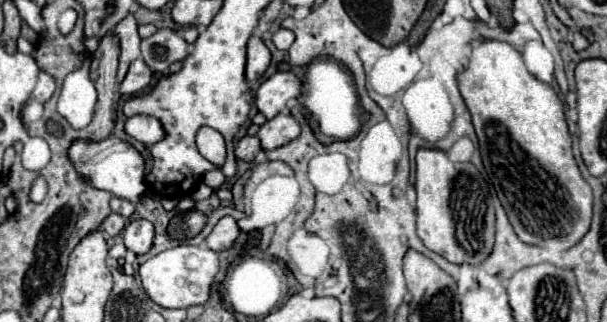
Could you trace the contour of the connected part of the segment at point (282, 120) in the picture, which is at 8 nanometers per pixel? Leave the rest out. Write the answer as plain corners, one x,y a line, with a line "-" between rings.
277,114
275,118
267,120
259,132
257,138
261,140
263,150
273,150
279,148
291,140
295,140
299,136
299,124
293,116
285,116
285,114

